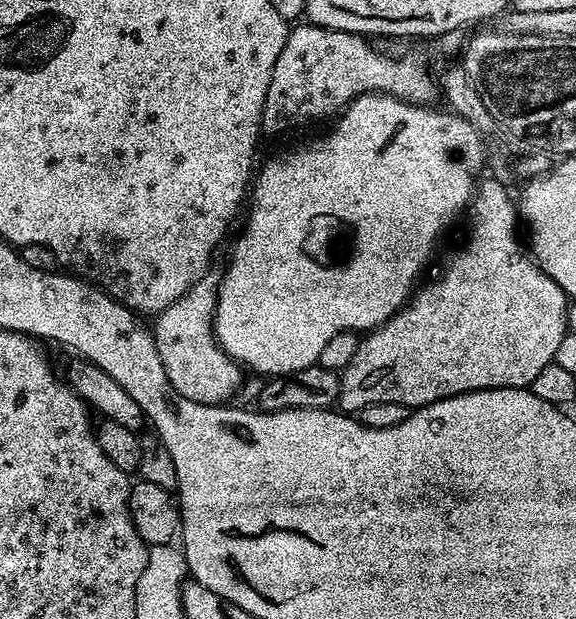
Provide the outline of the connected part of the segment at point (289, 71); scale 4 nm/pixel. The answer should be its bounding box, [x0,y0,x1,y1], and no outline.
[261,22,438,133]

